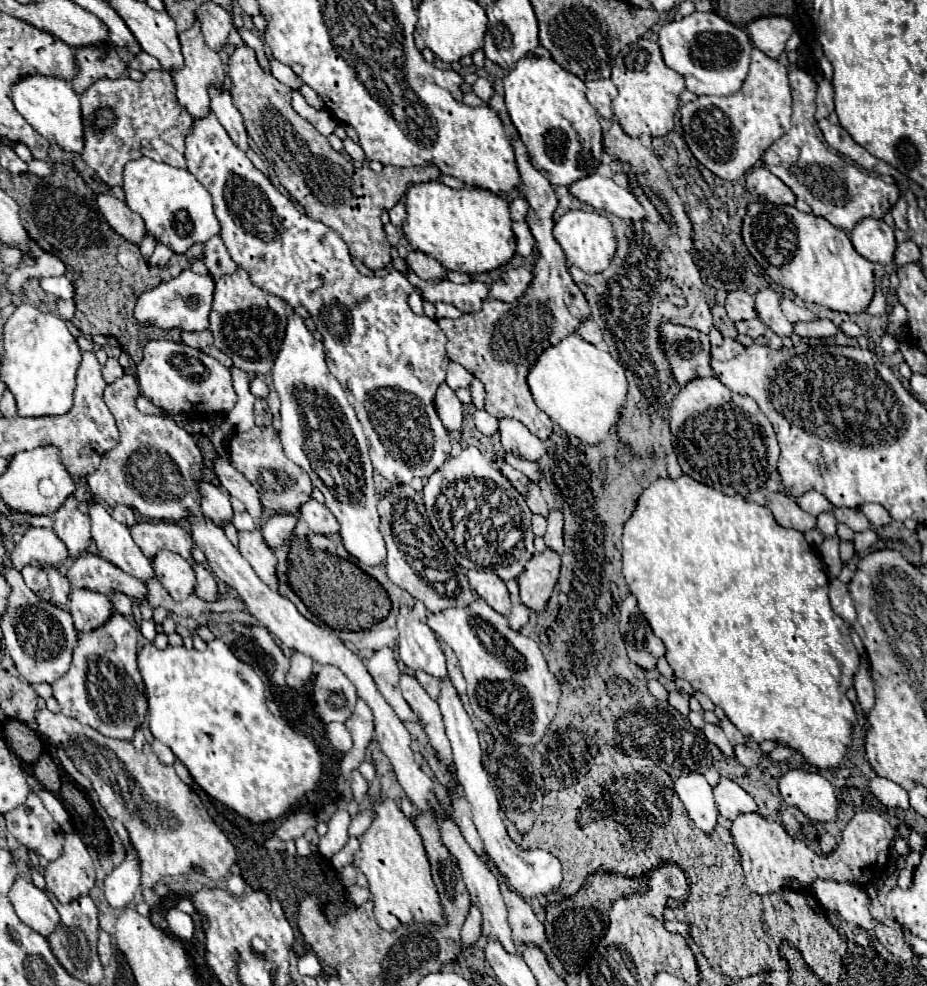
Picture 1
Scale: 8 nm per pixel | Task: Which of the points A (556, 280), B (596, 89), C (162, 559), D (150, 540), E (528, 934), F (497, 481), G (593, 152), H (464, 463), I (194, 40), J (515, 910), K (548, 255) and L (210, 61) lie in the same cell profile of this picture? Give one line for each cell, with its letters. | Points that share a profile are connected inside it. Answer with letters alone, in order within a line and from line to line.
A K
B
C
D
E J
F H
G
I L

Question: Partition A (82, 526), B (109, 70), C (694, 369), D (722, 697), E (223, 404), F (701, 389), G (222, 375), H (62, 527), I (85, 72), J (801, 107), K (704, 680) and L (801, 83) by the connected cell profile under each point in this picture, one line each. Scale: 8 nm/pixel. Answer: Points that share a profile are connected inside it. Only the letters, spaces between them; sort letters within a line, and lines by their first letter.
A H
B I
C
D K
E G
F
J L

